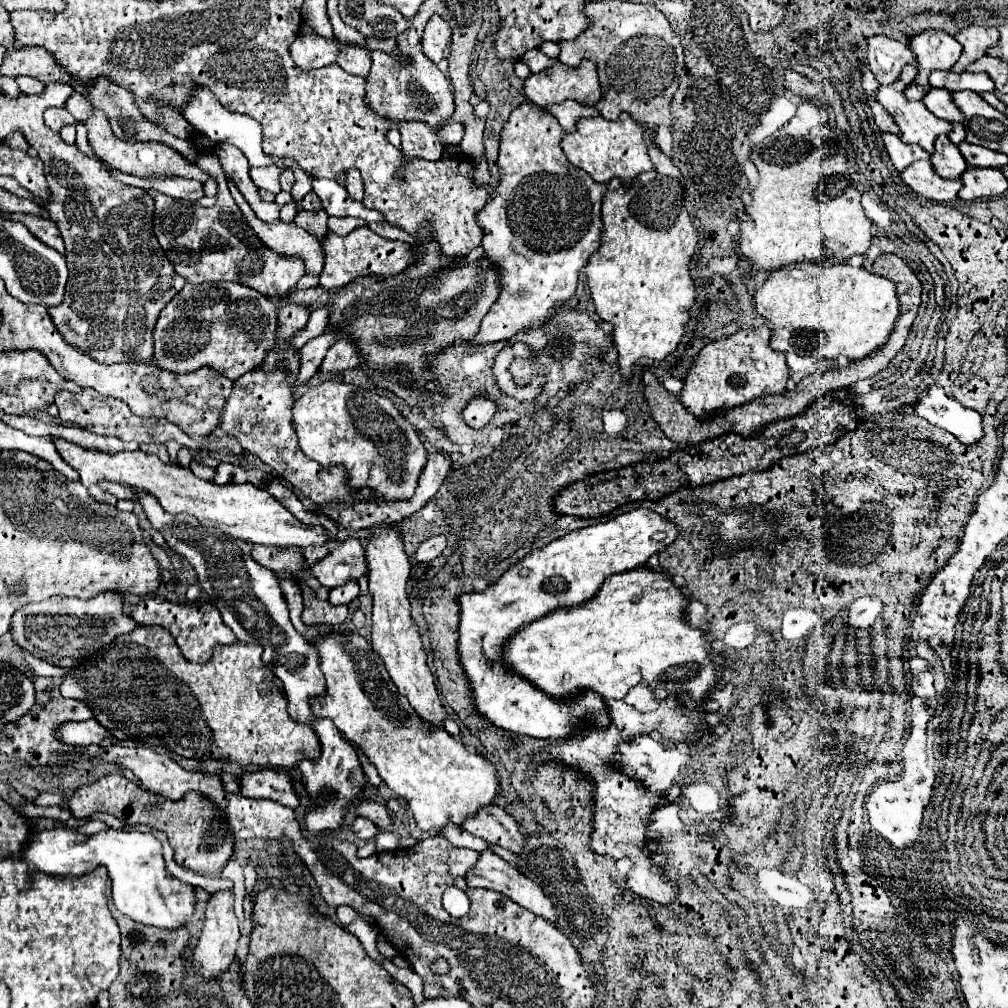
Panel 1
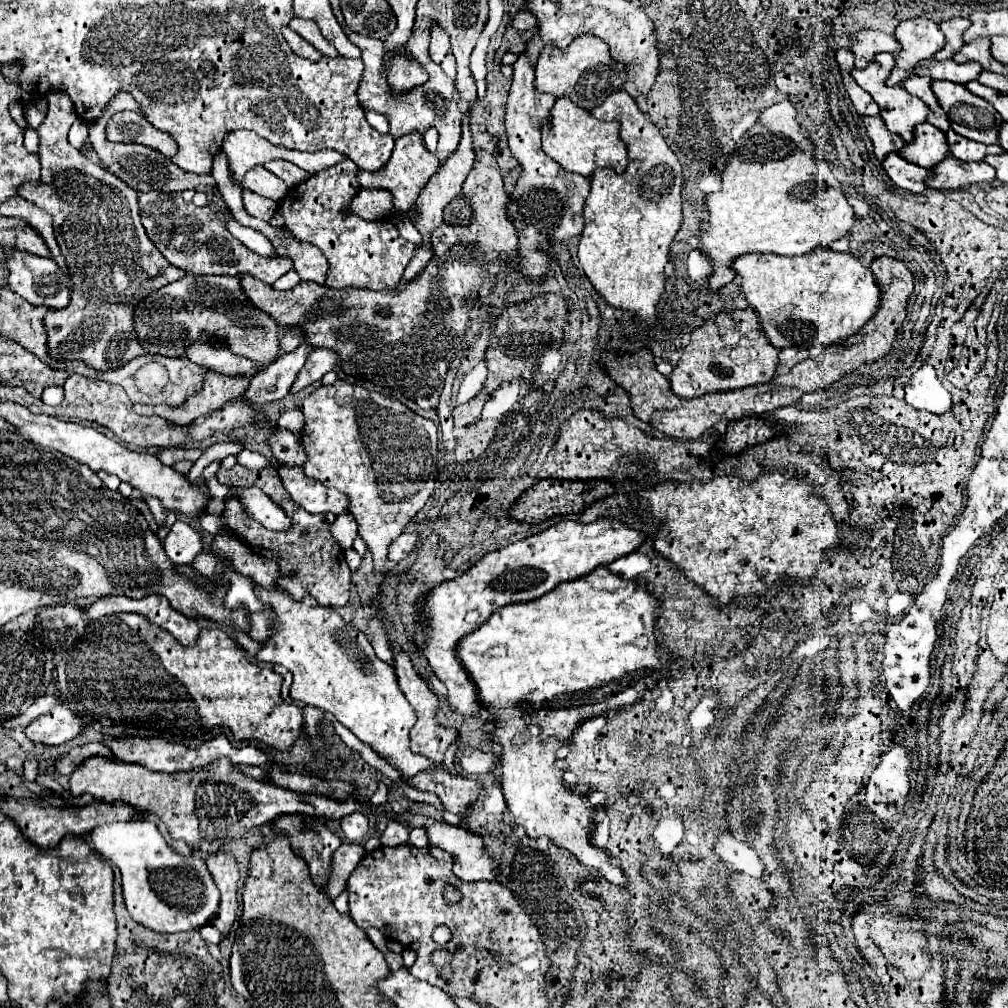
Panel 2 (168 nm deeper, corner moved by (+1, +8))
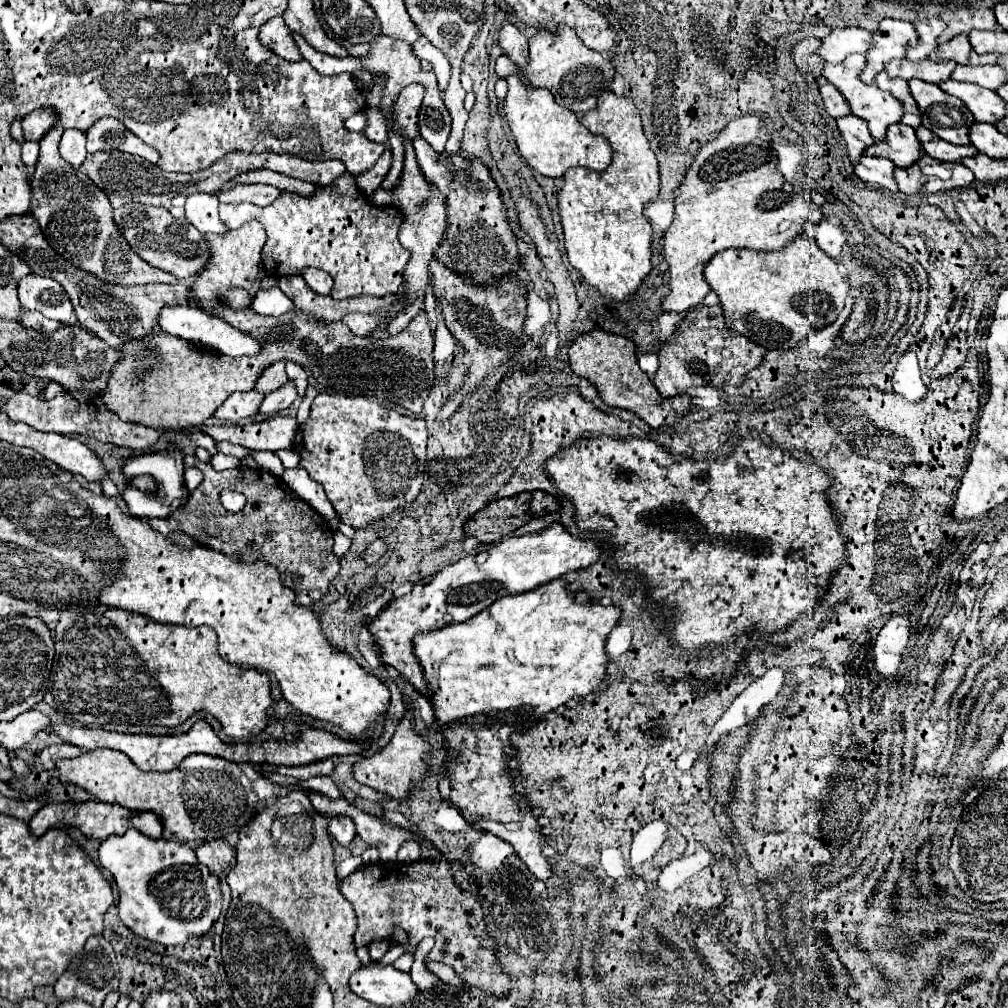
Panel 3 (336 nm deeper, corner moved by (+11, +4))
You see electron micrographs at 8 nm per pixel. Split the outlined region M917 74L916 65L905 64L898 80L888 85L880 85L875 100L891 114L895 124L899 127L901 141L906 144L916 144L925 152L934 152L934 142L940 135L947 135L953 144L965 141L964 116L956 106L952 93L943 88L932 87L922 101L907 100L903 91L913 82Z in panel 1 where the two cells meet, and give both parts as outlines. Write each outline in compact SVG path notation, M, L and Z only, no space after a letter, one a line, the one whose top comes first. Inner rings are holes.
M905 64L901 74L899 74L898 80L888 85L879 86L875 100L891 114L895 124L899 127L901 141L906 144L916 144L921 147L922 150L925 150L925 152L932 153L934 152L935 139L940 135L949 135L949 132L952 130L952 125L932 115L930 111L927 111L927 107L924 107L922 101L912 101L905 98L903 91L907 88L908 84L913 82L916 74L916 65Z
M932 87L922 100L924 107L932 115L943 119L952 125L952 130L947 135L953 144L960 144L965 141L964 116L956 106L952 93L943 88Z

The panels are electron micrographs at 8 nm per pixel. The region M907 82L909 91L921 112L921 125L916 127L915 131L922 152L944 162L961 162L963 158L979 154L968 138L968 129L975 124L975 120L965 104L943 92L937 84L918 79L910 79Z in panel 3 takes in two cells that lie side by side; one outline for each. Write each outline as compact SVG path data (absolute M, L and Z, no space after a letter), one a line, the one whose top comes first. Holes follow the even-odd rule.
M918 79L907 80L909 91L921 112L921 125L950 144L970 143L968 129L975 124L973 114L937 84Z
M918 126L915 129L916 138L920 142L922 152L936 160L944 162L961 162L963 158L979 154L972 144L957 145L945 142L936 136L934 132L928 131L925 126Z

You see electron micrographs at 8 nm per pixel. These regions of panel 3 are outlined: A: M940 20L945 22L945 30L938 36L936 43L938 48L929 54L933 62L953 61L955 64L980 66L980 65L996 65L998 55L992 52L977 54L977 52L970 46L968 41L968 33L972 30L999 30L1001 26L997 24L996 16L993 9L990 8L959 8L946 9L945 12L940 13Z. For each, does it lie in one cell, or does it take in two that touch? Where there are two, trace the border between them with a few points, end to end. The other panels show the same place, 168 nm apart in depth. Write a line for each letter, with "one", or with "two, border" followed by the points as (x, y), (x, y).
A: two, border (967, 34), (958, 33), (943, 43), (938, 44)

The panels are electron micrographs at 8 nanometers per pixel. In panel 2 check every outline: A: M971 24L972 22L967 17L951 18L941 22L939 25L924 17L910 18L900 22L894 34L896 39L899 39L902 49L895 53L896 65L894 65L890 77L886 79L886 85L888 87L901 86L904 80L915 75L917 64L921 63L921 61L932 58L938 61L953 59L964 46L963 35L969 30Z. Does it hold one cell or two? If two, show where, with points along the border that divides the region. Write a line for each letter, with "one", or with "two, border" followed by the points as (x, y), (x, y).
A: two, border (939, 25), (945, 38), (945, 43), (934, 57)

